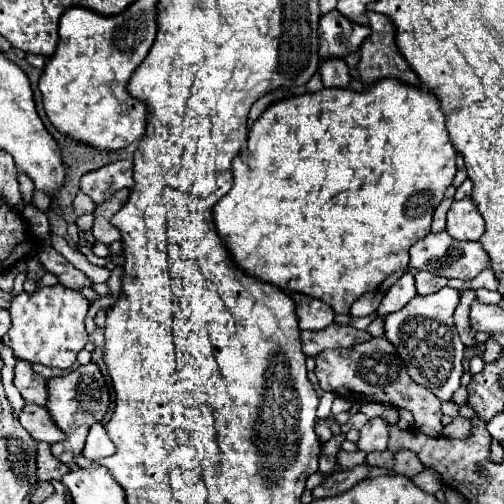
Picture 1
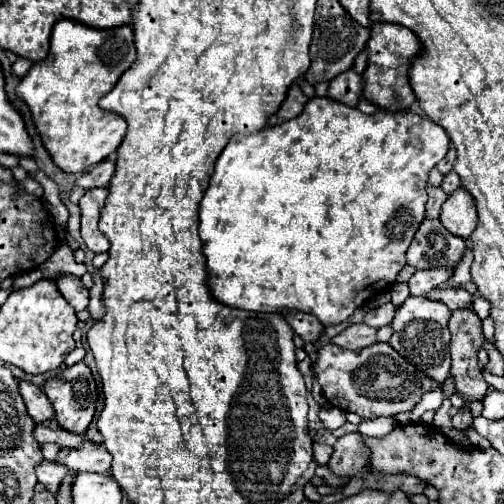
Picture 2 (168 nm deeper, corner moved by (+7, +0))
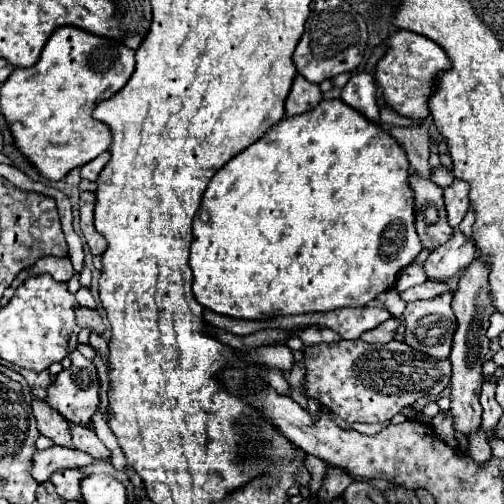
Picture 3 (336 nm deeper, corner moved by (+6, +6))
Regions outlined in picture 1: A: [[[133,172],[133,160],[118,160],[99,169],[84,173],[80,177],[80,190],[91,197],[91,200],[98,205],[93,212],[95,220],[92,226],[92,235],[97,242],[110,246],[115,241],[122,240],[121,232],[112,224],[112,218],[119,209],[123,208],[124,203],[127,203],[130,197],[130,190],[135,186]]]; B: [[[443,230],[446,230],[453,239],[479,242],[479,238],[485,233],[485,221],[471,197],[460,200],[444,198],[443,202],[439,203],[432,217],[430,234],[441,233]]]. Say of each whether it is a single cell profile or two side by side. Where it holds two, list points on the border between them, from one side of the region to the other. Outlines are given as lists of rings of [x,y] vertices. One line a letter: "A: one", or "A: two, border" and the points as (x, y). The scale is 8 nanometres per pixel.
A: two, border (130, 189), (128, 187), (120, 188), (110, 198), (98, 205)
B: two, border (454, 200), (449, 205), (445, 216), (446, 229)

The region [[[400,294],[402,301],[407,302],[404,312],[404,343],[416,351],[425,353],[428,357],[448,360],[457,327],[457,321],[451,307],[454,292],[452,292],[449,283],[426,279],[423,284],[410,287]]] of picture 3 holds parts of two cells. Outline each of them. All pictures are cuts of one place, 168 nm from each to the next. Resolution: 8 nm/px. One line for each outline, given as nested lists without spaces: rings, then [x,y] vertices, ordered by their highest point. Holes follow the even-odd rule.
[[[426,279],[423,284],[415,285],[415,287],[410,287],[410,289],[400,292],[400,297],[402,297],[402,301],[410,303],[418,300],[434,299],[438,295],[447,292],[452,292],[449,283]]]
[[[447,292],[438,295],[434,299],[407,303],[404,312],[404,343],[406,345],[413,347],[416,351],[425,353],[428,357],[448,360],[452,349],[453,336],[457,327],[457,321],[451,307],[453,295],[454,292]]]

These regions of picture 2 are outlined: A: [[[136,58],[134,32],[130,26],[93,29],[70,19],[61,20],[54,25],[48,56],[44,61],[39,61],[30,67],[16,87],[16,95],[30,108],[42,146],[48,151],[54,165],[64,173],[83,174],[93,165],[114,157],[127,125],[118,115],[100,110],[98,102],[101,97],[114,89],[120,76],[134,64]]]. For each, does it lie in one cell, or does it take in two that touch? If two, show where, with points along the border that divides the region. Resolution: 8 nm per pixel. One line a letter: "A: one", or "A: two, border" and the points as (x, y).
A: one

